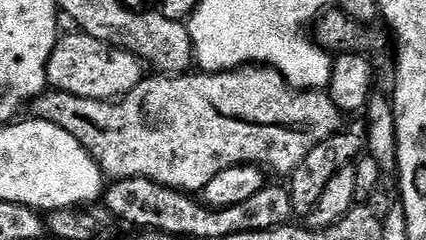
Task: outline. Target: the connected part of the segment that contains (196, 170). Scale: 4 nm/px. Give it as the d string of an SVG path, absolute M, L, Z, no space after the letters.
M247 65L233 71L194 74L195 73L187 73L173 77L154 77L158 79L150 79L150 77L143 78L142 83L136 85L136 89L132 89L127 95L123 95L122 98L117 101L87 97L84 95L69 95L63 91L50 89L47 90L46 94L40 95L37 99L33 100L32 108L34 107L34 111L32 111L32 115L35 119L43 119L52 125L60 125L60 129L72 133L72 137L76 137L76 141L80 141L80 145L84 145L86 152L96 160L99 167L102 168L103 172L105 172L111 180L147 179L153 183L159 183L165 187L171 187L177 191L185 191L187 193L201 193L208 185L208 181L212 181L212 177L216 177L216 173L224 173L224 169L237 167L239 165L257 165L267 172L275 171L276 174L283 175L283 177L289 176L302 164L304 157L308 157L308 153L312 153L312 149L316 149L316 145L320 145L320 141L328 141L328 137L337 135L343 130L343 112L339 111L337 105L330 100L329 94L323 93L322 91L304 91L293 87L289 81L287 81L279 71L275 71L273 67Z

